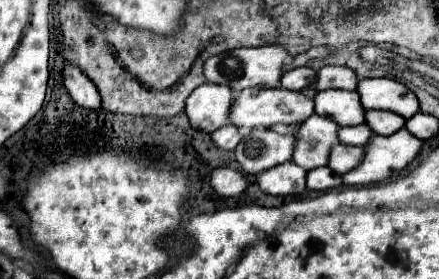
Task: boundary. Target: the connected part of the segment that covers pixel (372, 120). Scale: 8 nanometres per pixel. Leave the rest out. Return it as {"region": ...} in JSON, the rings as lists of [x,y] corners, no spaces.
{"region":[[[366,111],[366,125],[376,133],[376,135],[392,135],[398,129],[404,127],[402,115],[394,115],[392,111]]]}

